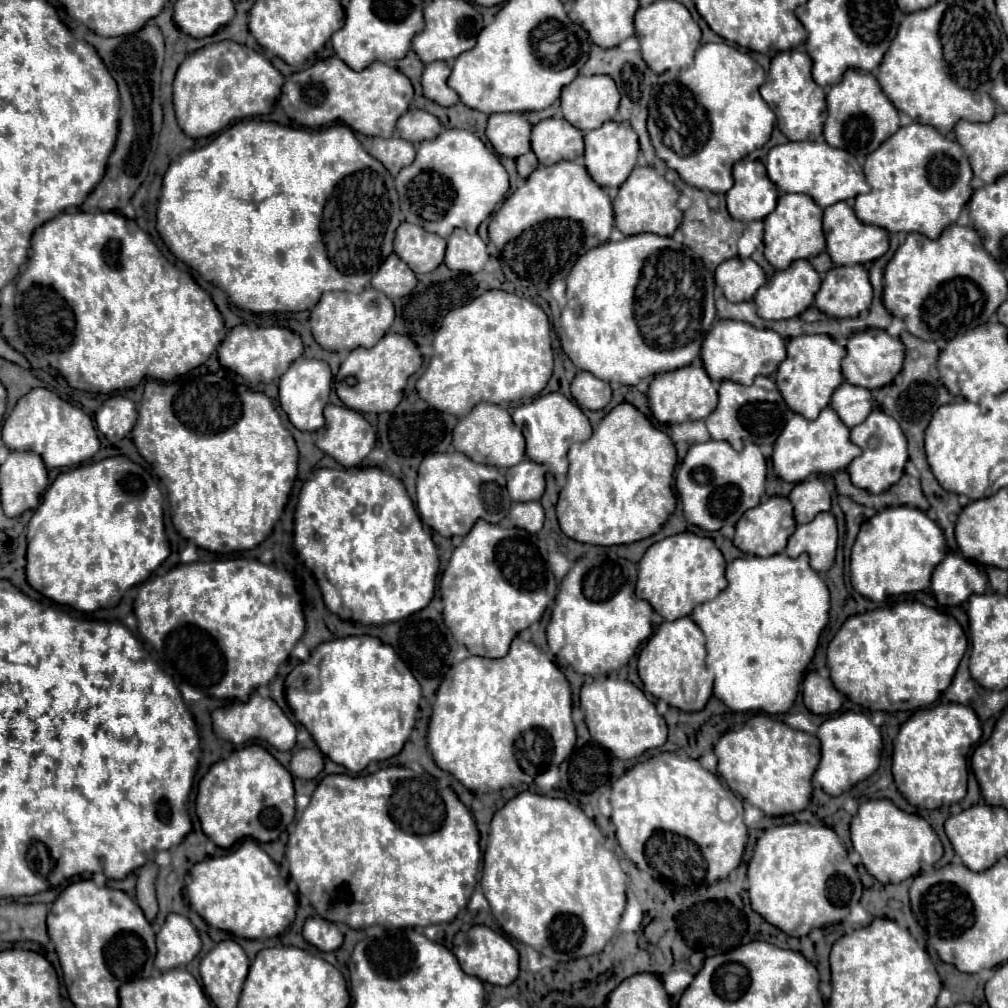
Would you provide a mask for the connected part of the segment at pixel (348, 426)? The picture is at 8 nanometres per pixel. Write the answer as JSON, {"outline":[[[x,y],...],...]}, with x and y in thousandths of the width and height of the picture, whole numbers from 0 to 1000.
{"outline":[[[325,401],[321,405],[320,411],[321,415],[323,415],[323,423],[313,429],[313,442],[319,448],[323,448],[325,452],[329,452],[335,460],[343,462],[343,464],[355,462],[367,450],[367,446],[371,444],[373,427],[365,421],[365,417],[357,409],[351,409],[351,407],[343,405],[343,403]]]}

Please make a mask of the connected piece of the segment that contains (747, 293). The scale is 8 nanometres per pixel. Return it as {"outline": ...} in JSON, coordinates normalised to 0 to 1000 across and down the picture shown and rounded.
{"outline":[[[724,256],[710,266],[710,284],[728,300],[746,298],[748,290],[760,280],[758,268],[746,256]]]}

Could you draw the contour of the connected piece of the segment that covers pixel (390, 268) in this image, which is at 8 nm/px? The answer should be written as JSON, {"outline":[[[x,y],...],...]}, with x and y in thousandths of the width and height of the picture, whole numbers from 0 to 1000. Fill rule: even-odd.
{"outline":[[[387,252],[381,258],[379,266],[373,270],[369,284],[381,290],[385,296],[397,296],[397,294],[409,292],[409,288],[413,286],[413,274],[403,260]]]}

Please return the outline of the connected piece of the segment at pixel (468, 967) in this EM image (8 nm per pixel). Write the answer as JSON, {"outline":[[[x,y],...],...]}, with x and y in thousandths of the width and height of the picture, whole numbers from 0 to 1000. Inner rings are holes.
{"outline":[[[468,919],[464,925],[454,925],[450,931],[448,944],[452,946],[458,962],[462,966],[474,968],[478,974],[504,978],[514,968],[514,944],[512,944],[512,940],[500,929],[492,927],[484,919]]]}

